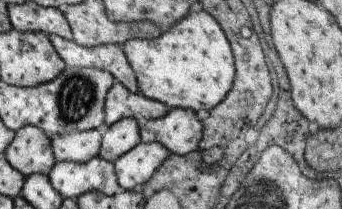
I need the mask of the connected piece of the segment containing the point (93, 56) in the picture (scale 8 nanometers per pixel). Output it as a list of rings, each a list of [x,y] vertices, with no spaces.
[[[56,34],[50,35],[49,38],[56,53],[65,61],[66,67],[98,68],[106,70],[115,77],[116,81],[125,85],[126,89],[129,89],[132,93],[139,93],[137,77],[135,76],[130,62],[127,60],[122,45],[109,43],[94,47],[84,47],[78,45],[73,39],[67,40]]]

